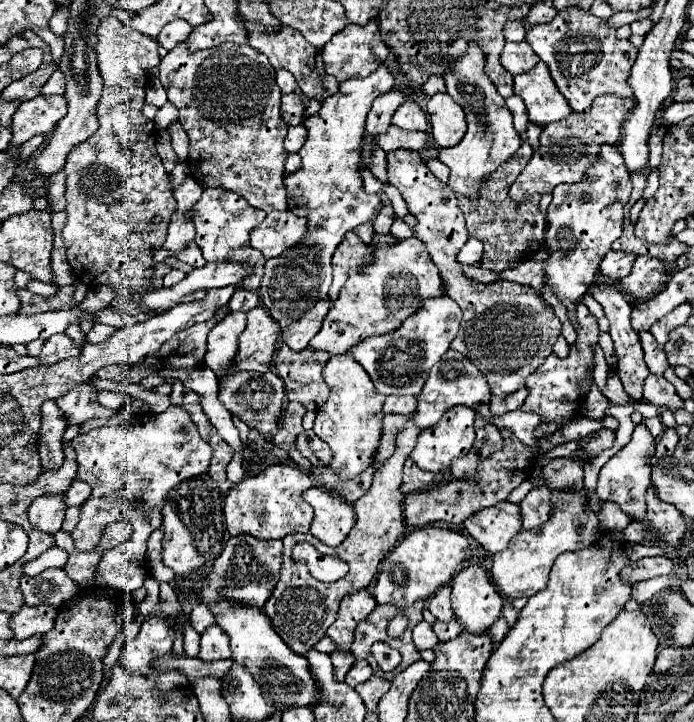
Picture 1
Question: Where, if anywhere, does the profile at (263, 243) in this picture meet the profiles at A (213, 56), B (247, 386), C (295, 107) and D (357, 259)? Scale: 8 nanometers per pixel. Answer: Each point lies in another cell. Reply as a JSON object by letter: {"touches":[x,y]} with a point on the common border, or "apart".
{"A":{"touches":[277,210]},"B":"apart","C":"apart","D":"apart"}

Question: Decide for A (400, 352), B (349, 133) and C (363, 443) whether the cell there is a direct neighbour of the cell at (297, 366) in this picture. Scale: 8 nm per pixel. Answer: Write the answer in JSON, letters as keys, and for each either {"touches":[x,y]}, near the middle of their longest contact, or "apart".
{"A":"apart","B":{"touches":[291,348]},"C":{"touches":[326,383]}}

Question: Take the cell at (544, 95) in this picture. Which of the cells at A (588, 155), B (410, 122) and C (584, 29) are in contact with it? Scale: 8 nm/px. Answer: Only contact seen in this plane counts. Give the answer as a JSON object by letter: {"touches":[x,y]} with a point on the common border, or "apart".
{"A":{"touches":[557,120]},"B":"apart","C":{"touches":[556,85]}}

